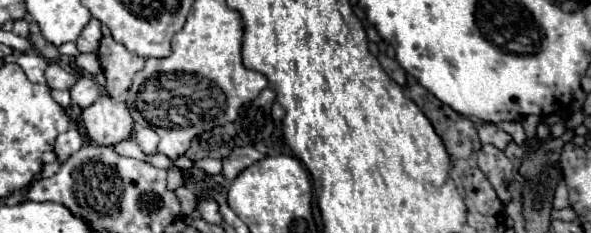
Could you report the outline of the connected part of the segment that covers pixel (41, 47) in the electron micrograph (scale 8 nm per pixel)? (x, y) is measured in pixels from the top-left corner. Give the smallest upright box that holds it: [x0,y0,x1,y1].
[29,22,59,62]

